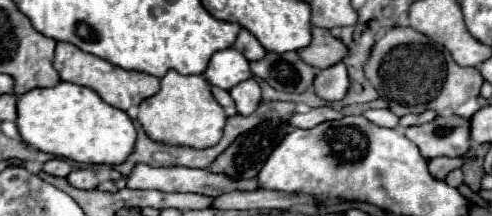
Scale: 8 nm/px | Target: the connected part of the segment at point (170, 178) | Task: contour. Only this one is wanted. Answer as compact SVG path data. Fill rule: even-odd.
M135 165L133 173L127 177L129 189L157 189L165 193L201 193L209 197L219 197L231 191L255 191L259 189L257 179L233 179L225 173L211 173L209 169L189 169L189 167L149 167Z

